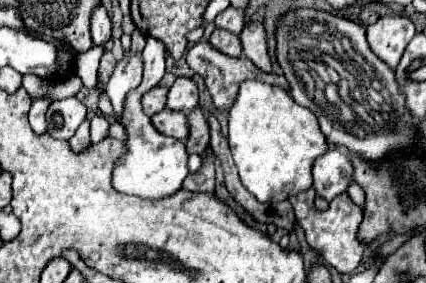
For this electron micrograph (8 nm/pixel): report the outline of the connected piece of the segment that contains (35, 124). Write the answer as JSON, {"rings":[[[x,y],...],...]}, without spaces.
{"rings":[[[40,96],[40,98],[34,98],[32,100],[32,108],[30,108],[30,114],[28,114],[28,120],[30,120],[30,126],[36,134],[44,134],[46,132],[46,110],[48,106],[52,104],[52,100],[48,96]]]}

